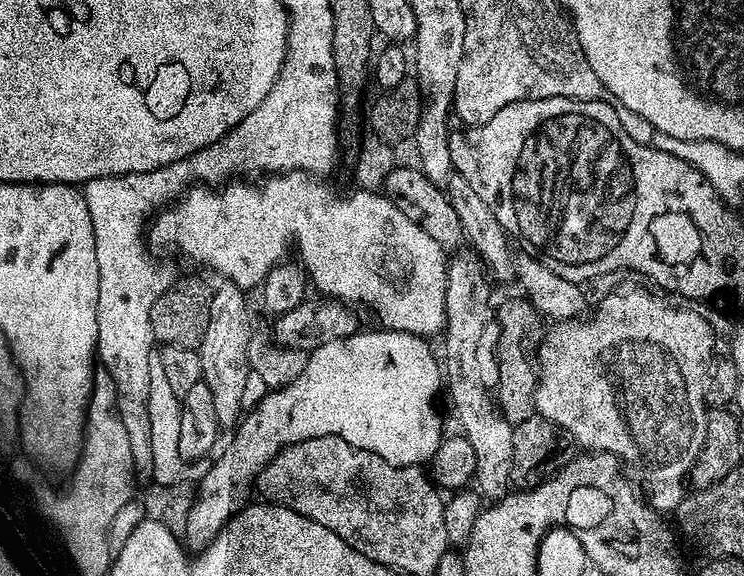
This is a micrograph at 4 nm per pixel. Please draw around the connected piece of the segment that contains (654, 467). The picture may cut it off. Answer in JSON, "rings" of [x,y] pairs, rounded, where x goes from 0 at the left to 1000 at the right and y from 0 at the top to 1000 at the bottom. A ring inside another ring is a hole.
{"rings":[[[849,500],[845,507],[825,503],[813,514],[805,528],[800,530],[796,556],[792,552],[776,552],[759,556],[741,564],[742,571],[730,578],[724,592],[726,618],[723,611],[723,658],[720,663],[720,715],[728,726],[755,740],[770,760],[781,780],[790,785],[817,785],[829,799],[843,807],[841,819],[851,842],[863,856],[867,870],[888,892],[907,891],[909,882],[922,863],[922,835],[929,828],[930,811],[938,795],[944,778],[944,767],[949,767],[949,726],[953,703],[946,700],[946,677],[954,665],[954,648],[960,639],[962,611],[962,583],[960,564],[949,559],[945,540],[929,542],[925,535],[902,535],[891,528],[882,514],[875,514],[866,500]]]}

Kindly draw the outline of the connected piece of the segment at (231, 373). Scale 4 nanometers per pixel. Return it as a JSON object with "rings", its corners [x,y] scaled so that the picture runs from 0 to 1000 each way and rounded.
{"rings":[[[310,490],[297,491],[297,500],[292,498],[285,509],[282,524],[282,566],[277,566],[277,580],[273,594],[266,601],[270,618],[272,635],[274,637],[273,658],[282,670],[288,684],[288,705],[293,712],[293,733],[297,745],[316,745],[324,727],[325,714],[329,707],[327,686],[331,679],[331,656],[336,656],[339,637],[336,635],[336,587],[341,580],[339,569],[339,549],[333,543],[333,521],[329,502]]]}

